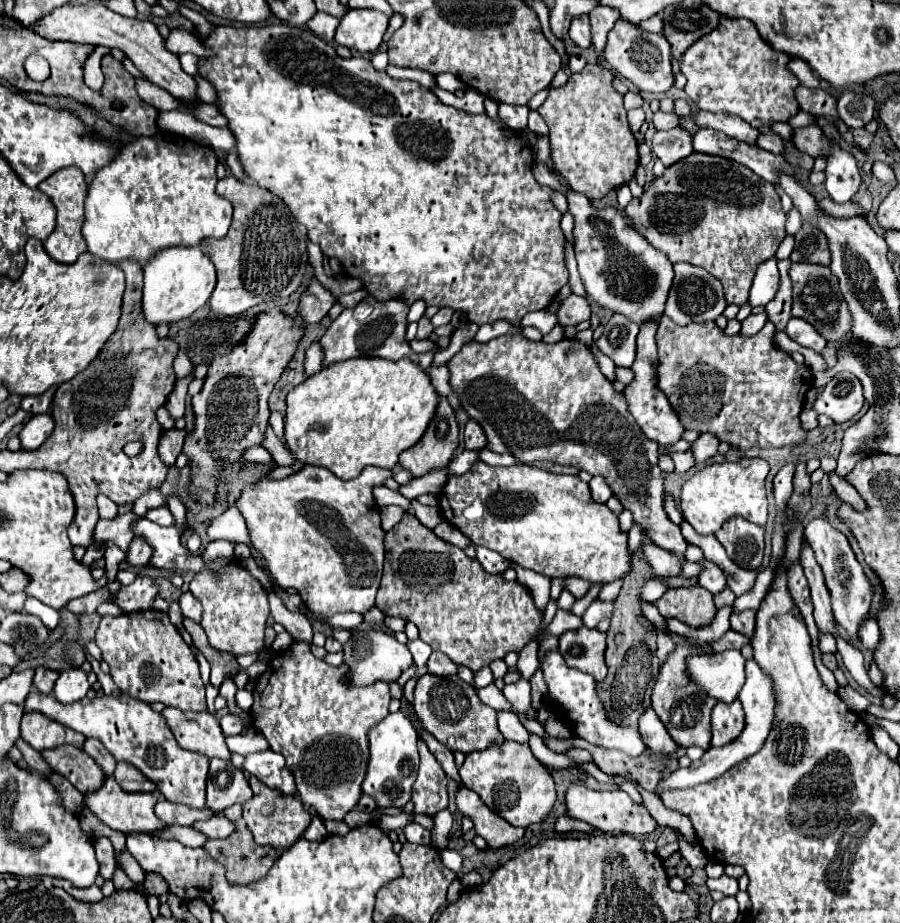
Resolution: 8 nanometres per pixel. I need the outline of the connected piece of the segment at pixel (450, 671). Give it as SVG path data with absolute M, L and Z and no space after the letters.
M433 651L429 661L427 661L427 671L431 675L439 675L439 677L447 677L447 675L455 675L457 667L455 663L451 663L451 659L447 659L447 655Z

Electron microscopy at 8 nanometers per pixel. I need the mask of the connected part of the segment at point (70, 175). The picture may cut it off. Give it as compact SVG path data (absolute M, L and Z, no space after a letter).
M67 167L67 169L59 169L55 171L47 181L39 183L39 189L53 201L55 209L57 209L57 227L55 231L47 237L47 241L43 243L45 251L59 263L75 263L77 257L81 253L87 251L87 243L81 235L81 225L83 225L83 203L87 197L87 183L85 183L85 175L75 169L75 167Z

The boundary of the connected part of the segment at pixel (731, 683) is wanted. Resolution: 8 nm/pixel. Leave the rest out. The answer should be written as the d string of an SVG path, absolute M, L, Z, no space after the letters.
M723 651L717 655L701 655L689 659L691 679L707 691L707 695L731 703L737 699L745 683L745 657L741 651Z

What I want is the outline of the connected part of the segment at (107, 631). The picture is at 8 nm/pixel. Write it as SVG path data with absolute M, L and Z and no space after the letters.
M137 611L125 615L105 615L95 633L95 643L109 665L109 673L119 689L135 699L147 703L161 701L167 707L181 711L205 711L205 685L199 675L199 665L183 641L179 631L171 625L163 611Z

